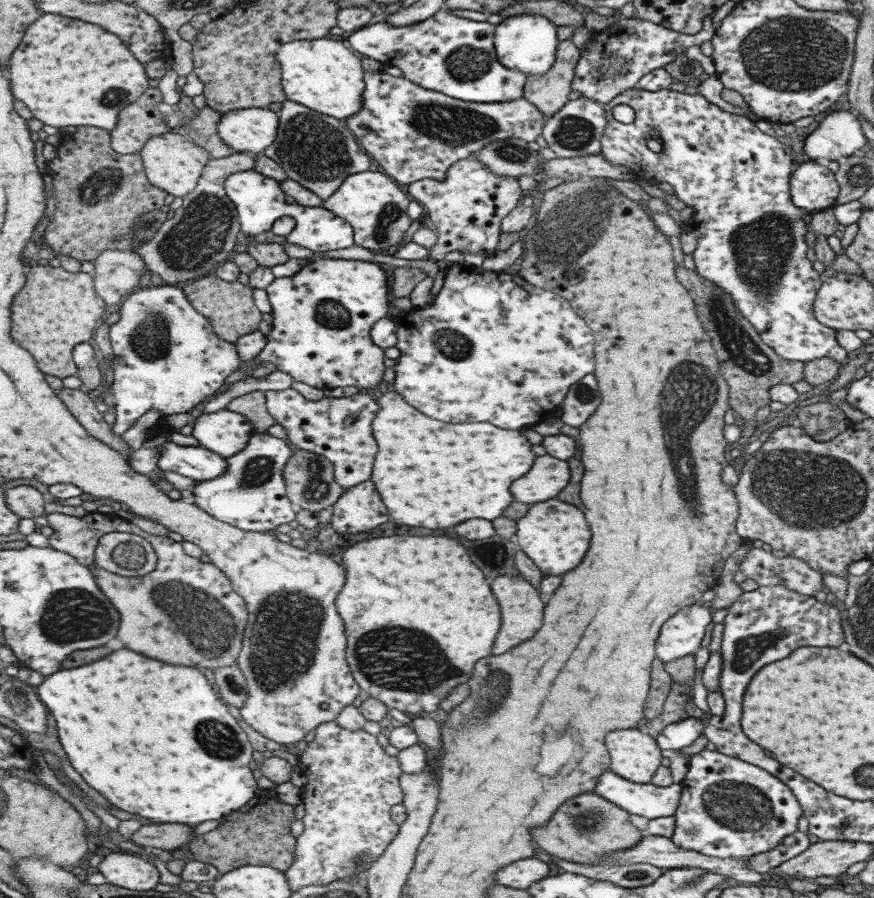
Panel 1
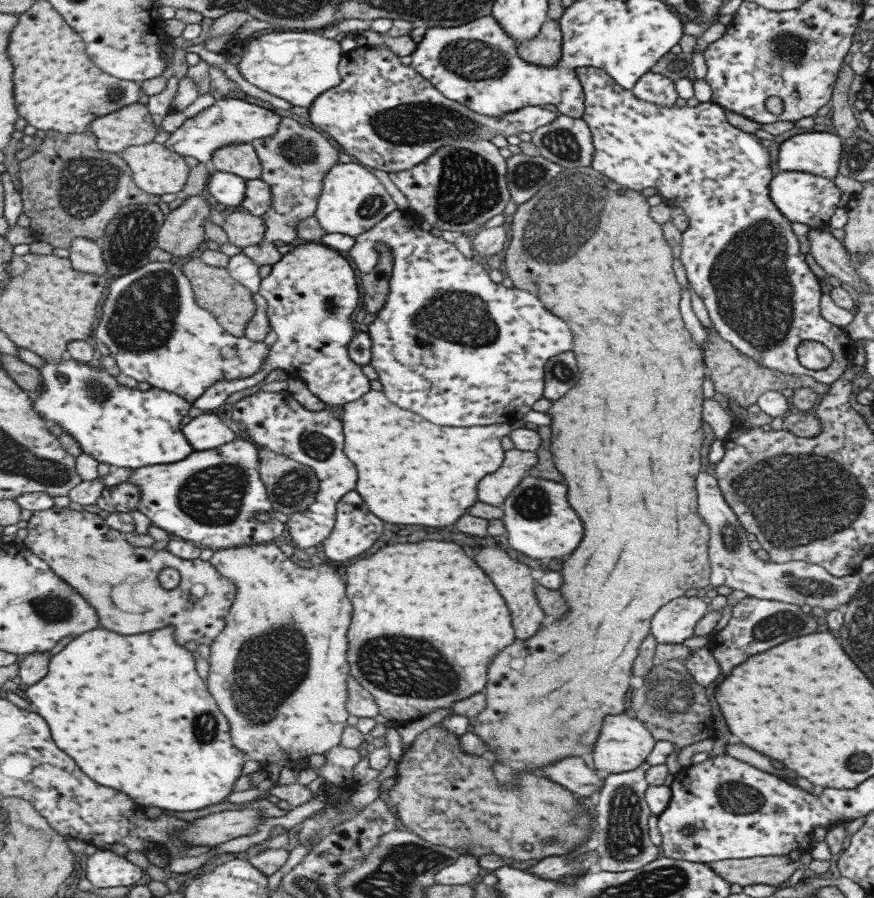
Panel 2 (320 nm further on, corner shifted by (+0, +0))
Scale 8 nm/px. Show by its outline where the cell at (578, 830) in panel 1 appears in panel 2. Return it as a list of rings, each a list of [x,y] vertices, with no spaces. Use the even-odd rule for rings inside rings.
[[[435,724],[417,735],[396,761],[394,784],[383,796],[405,828],[409,828],[425,842],[460,853],[466,850],[466,854],[477,858],[483,854],[497,854],[516,861],[538,861],[546,856],[562,856],[589,840],[594,829],[594,818],[586,812],[578,796],[569,793],[563,786],[527,772],[517,774],[515,788],[503,788],[497,784],[491,772],[493,764],[481,756],[463,754],[457,738],[441,724]],[[543,840],[550,840],[553,846],[549,850],[543,850]]]

